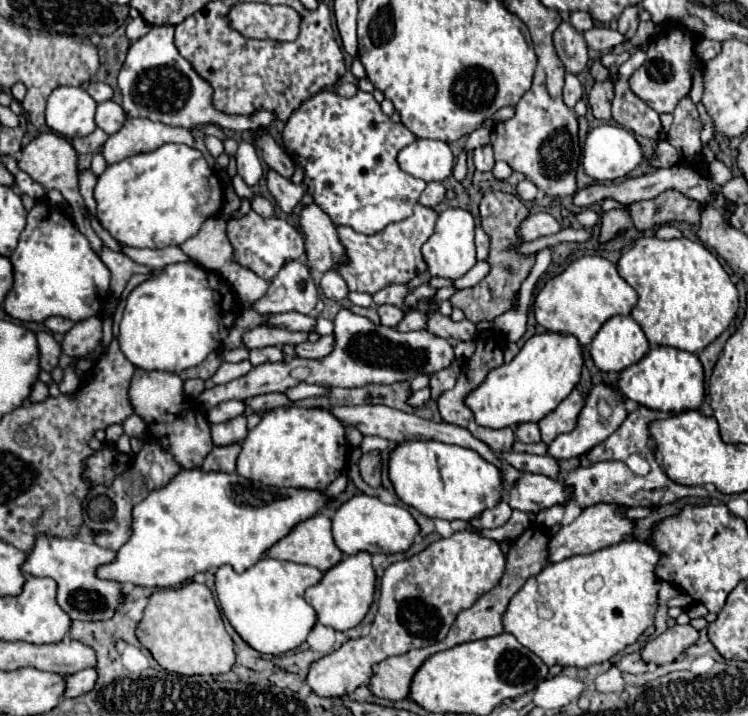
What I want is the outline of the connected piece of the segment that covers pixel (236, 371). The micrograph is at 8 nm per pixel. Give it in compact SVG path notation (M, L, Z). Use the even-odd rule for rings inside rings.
M243 360L243 362L237 362L237 364L229 364L229 362L223 362L217 370L217 374L211 378L213 384L227 384L243 374L247 374L251 370L251 362L249 360Z

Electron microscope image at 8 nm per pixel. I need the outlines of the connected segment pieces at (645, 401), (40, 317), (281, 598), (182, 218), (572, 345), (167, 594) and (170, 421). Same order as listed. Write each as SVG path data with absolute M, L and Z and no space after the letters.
M655 346L639 362L619 372L617 388L621 388L621 394L627 400L633 400L651 410L685 412L685 410L697 410L701 406L705 398L703 380L705 380L703 366L697 354L671 346Z
M37 200L27 214L27 226L11 254L15 272L13 288L5 296L5 312L21 322L43 322L51 316L63 316L73 322L101 314L109 294L109 270L91 250L87 238L77 230L67 212Z
M261 558L243 574L237 574L231 566L221 566L215 572L215 590L221 610L235 632L257 652L279 656L301 646L315 626L315 610L303 600L303 592L321 578L323 572L313 566Z
M165 144L147 154L135 154L117 164L109 164L107 170L97 178L95 184L95 202L101 226L123 246L131 248L167 248L181 246L187 238L199 232L199 226L209 218L221 212L223 204L223 186L197 148L185 144Z
M553 332L537 334L525 342L509 364L493 368L485 382L467 394L465 404L473 412L477 424L493 430L515 428L523 422L539 422L579 384L581 366L583 358L577 338Z
M187 582L179 588L155 590L137 626L137 640L153 654L155 662L175 674L225 674L235 662L233 640L227 634L211 590L205 584Z
M139 368L131 380L129 396L135 414L147 422L149 436L157 438L161 446L175 456L181 468L199 468L205 456L211 452L213 442L203 410L193 408L183 394L183 380L171 372L147 372Z

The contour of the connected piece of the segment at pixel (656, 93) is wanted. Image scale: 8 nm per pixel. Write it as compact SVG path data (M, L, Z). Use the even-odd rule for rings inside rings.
M673 28L673 36L657 38L649 44L649 60L629 78L629 88L635 96L639 96L647 106L651 106L655 112L673 112L677 102L689 94L691 90L691 78L689 78L689 66L695 58L695 38L689 36L691 32L685 28Z

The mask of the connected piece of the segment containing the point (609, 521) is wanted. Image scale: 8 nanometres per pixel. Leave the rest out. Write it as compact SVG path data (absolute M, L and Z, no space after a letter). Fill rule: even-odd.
M595 504L591 508L585 508L579 518L575 518L567 526L561 526L559 532L549 538L549 544L547 544L549 562L555 564L555 562L561 562L561 560L571 558L571 556L591 554L591 552L597 552L601 548L619 544L633 530L633 522L629 518L625 518L623 512L625 512L625 508L615 508L611 504Z

